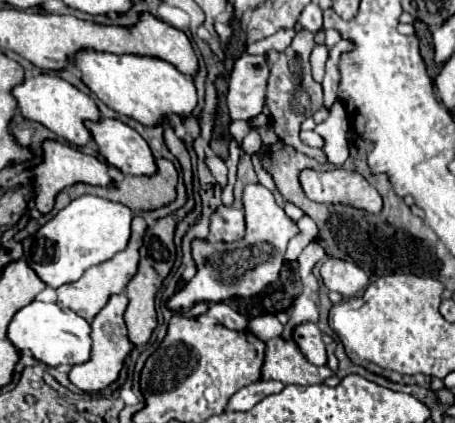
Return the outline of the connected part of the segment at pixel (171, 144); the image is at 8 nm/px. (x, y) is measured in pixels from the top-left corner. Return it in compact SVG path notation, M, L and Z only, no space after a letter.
M163 125L163 139L165 139L165 145L167 149L177 157L179 165L181 165L181 171L183 171L183 181L185 183L191 183L193 179L193 171L191 171L191 159L189 159L189 153L185 149L185 143L175 135L175 131L169 127L169 125Z

